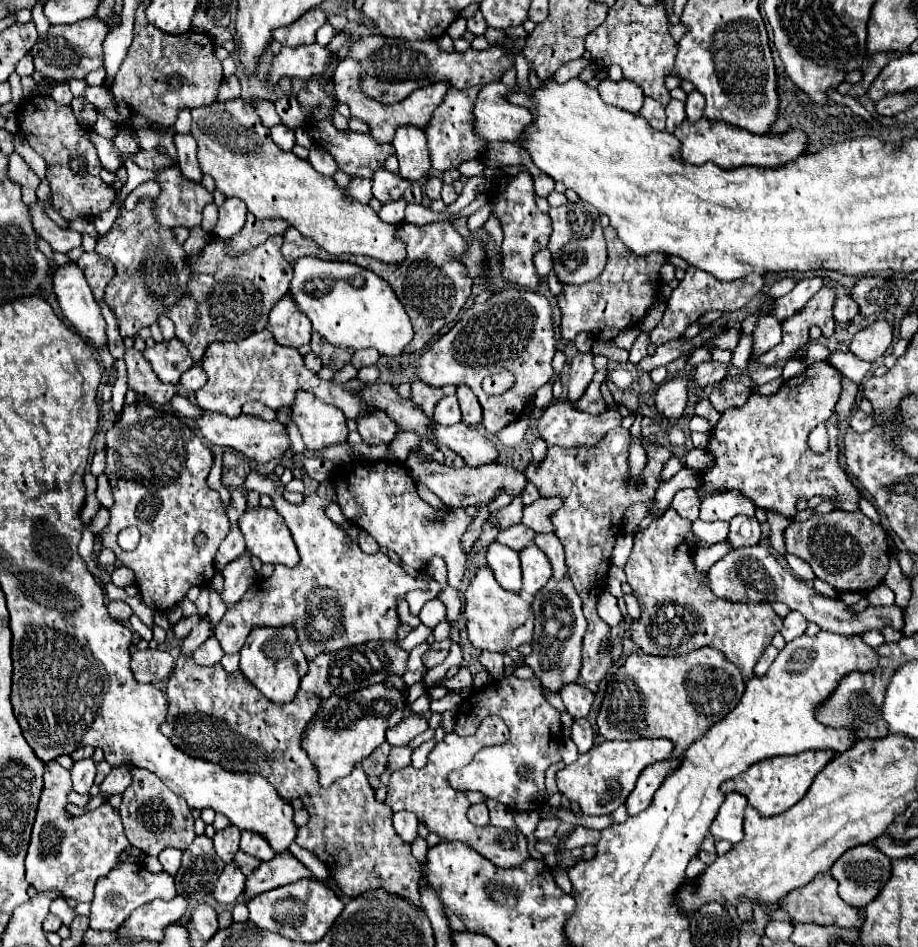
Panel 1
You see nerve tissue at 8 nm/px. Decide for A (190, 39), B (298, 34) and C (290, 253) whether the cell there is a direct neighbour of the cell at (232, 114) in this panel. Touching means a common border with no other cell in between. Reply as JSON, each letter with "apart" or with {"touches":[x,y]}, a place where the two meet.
{"A":{"touches":[204,106]},"B":"apart","C":{"touches":[308,237]}}

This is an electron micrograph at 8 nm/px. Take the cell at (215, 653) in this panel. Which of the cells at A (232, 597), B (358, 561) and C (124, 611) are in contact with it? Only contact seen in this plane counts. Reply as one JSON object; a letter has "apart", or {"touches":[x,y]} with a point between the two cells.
{"A":"apart","B":{"touches":[219,643]},"C":"apart"}

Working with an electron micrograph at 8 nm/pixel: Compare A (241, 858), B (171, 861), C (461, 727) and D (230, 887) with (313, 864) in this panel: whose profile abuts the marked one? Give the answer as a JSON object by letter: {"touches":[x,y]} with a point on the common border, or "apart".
{"A":"apart","B":"apart","C":"apart","D":"apart"}

